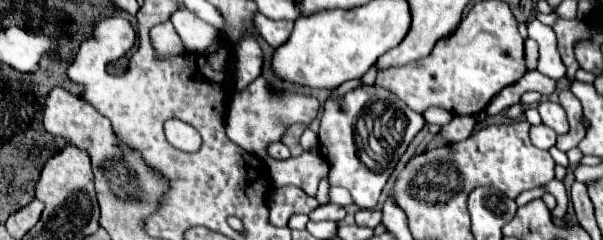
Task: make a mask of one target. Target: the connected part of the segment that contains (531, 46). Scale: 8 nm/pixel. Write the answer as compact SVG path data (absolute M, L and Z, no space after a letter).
M533 39L525 41L525 59L527 59L527 69L535 69L537 67L539 51L537 51L537 43Z

